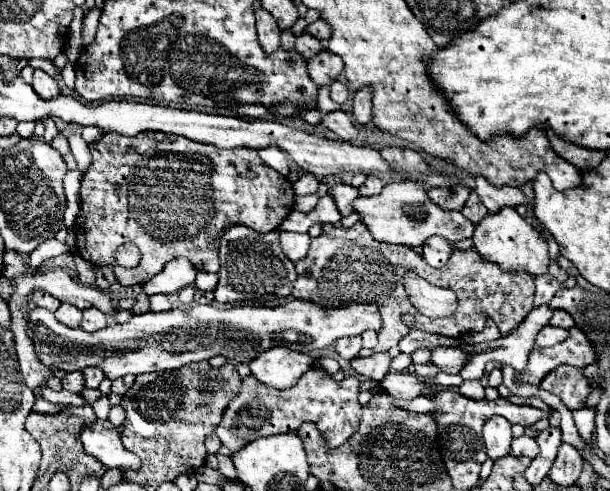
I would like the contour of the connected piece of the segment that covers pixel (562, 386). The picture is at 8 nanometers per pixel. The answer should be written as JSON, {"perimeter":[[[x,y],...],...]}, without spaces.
{"perimeter":[[[558,366],[542,378],[540,388],[556,394],[570,410],[578,410],[584,408],[586,398],[592,392],[592,382],[578,366]]]}

